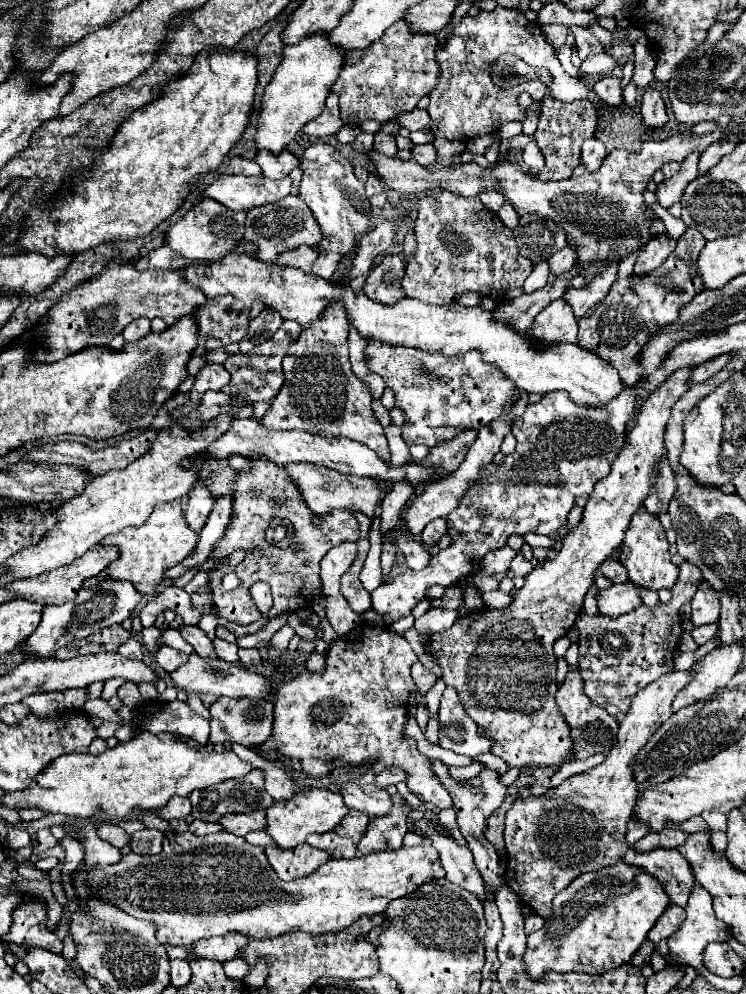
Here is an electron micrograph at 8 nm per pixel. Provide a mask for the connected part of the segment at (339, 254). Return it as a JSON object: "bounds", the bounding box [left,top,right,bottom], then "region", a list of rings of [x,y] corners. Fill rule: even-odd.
{"bounds":[299,144,371,280],"region":[[[313,144],[305,150],[301,158],[301,168],[303,168],[303,180],[299,184],[301,198],[313,212],[323,240],[317,244],[319,256],[313,264],[313,274],[329,280],[337,269],[339,260],[349,252],[357,238],[361,234],[367,234],[371,230],[371,202],[365,196],[365,186],[355,178],[353,166],[349,164],[347,158],[339,154],[329,144]]]}

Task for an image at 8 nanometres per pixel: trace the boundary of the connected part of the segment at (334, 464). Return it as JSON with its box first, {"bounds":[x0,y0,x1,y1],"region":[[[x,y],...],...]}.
{"bounds":[213,418,435,486],"region":[[[241,418],[217,444],[213,444],[213,458],[227,458],[231,454],[241,454],[245,458],[255,458],[263,462],[273,462],[279,466],[285,466],[289,462],[311,462],[311,464],[321,464],[331,470],[343,472],[343,474],[357,474],[357,476],[371,476],[379,480],[409,480],[413,486],[419,482],[429,482],[435,480],[433,470],[425,470],[419,464],[405,464],[401,468],[389,468],[383,460],[377,458],[373,450],[369,450],[365,444],[359,444],[349,438],[323,438],[309,434],[305,430],[269,430],[261,422],[253,418]]]}

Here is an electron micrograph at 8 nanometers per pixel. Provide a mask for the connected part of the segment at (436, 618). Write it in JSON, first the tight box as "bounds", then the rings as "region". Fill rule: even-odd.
{"bounds":[415,608,457,634],"region":[[[431,608],[429,612],[425,612],[421,618],[415,620],[415,630],[419,634],[437,634],[445,628],[451,628],[453,622],[457,620],[457,610],[439,610],[439,608]]]}

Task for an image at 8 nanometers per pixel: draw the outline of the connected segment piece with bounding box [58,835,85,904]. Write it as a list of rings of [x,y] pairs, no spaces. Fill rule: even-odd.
[[[68,835],[60,839],[58,843],[65,849],[65,863],[61,871],[65,895],[70,904],[74,901],[75,894],[73,888],[71,888],[71,884],[69,884],[69,874],[74,872],[81,865],[85,851],[80,842]]]

